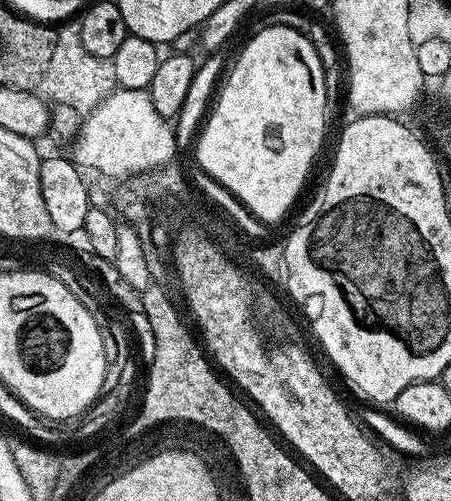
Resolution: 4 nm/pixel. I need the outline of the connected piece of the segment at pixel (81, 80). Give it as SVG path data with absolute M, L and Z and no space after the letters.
M66 21L57 28L58 40L52 52L52 61L48 65L45 86L50 87L49 98L54 103L70 105L81 113L89 113L115 90L114 60L96 57L88 53L82 40L78 23Z

